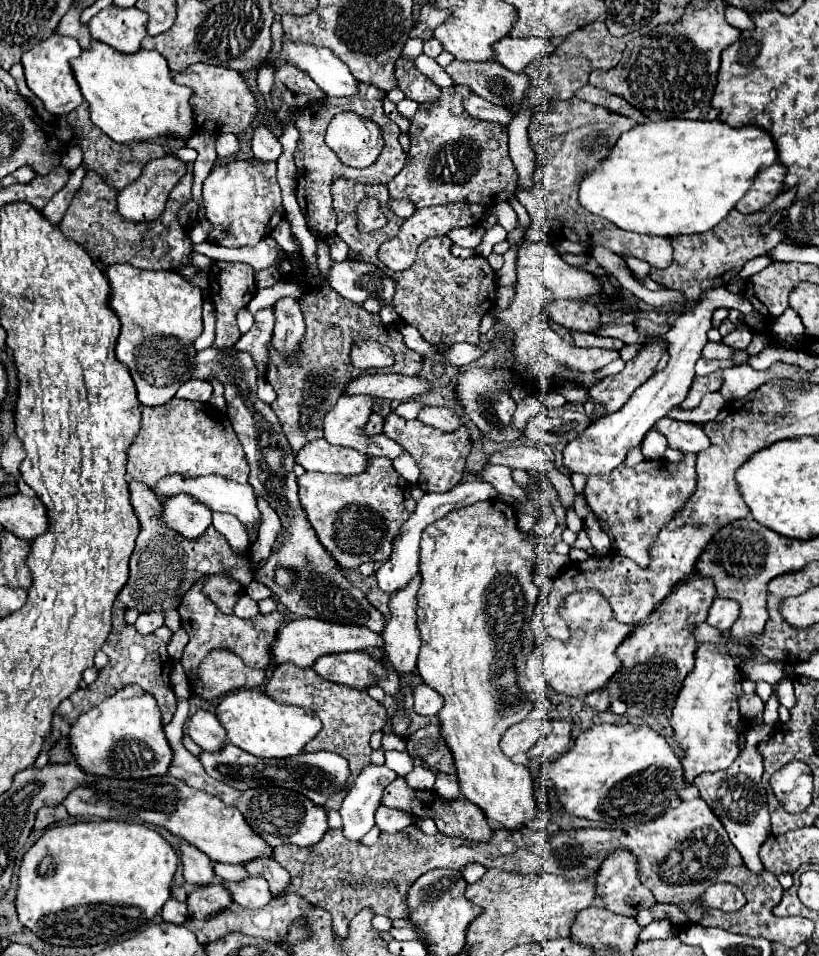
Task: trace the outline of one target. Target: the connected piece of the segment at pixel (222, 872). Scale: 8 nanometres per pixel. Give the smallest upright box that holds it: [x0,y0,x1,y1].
[212,862,249,882]

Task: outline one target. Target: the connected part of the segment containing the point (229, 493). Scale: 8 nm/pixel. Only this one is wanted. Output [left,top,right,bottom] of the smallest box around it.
[150,474,260,524]

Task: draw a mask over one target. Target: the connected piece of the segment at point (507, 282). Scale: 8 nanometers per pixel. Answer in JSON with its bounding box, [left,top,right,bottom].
[496,246,518,286]

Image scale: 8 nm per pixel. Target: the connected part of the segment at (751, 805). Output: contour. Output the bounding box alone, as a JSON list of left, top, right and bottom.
[694,723,775,874]

